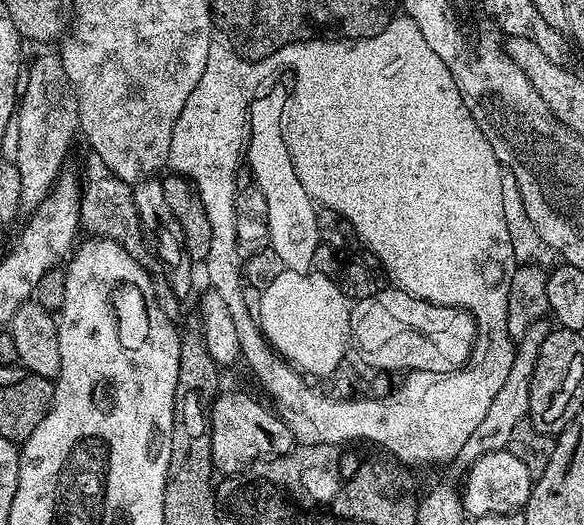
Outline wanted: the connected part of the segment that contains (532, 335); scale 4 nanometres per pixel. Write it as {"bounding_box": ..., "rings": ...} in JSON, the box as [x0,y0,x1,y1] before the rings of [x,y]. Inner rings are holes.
{"bounding_box":[455,319,550,468],"rings":[[[544,319],[529,327],[529,331],[525,331],[525,335],[518,340],[508,378],[502,383],[497,395],[493,397],[493,401],[489,405],[489,411],[485,413],[476,430],[469,435],[468,439],[465,439],[464,446],[458,452],[455,461],[457,465],[460,464],[462,466],[461,468],[470,467],[477,459],[483,458],[487,454],[492,454],[493,451],[505,449],[509,439],[512,438],[513,430],[517,427],[517,423],[526,420],[533,369],[536,367],[537,355],[540,353],[541,345],[548,337],[550,330],[550,322]]]}

